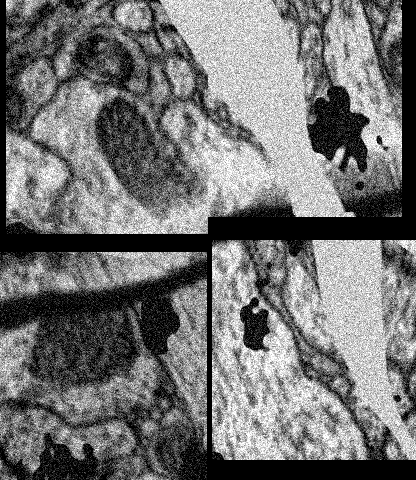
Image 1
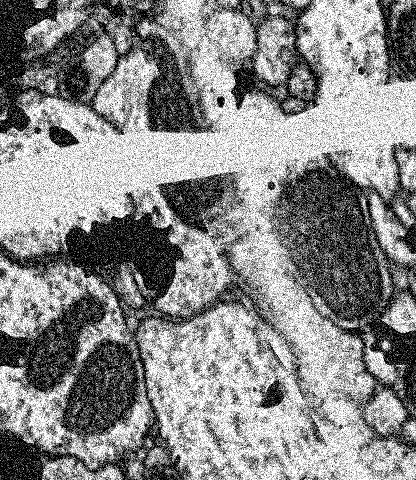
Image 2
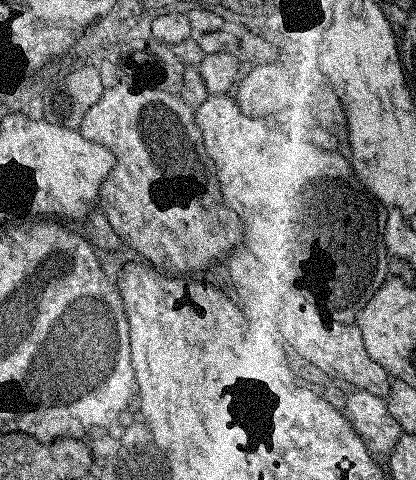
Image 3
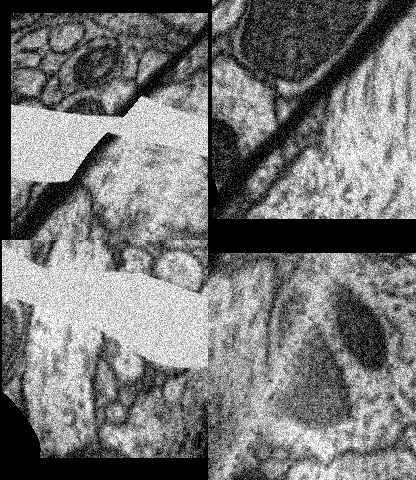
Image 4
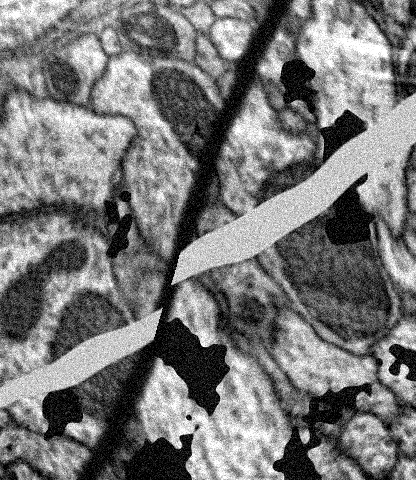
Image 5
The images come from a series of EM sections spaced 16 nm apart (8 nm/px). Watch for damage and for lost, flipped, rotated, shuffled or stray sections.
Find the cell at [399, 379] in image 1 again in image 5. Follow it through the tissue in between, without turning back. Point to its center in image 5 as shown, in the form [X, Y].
[366, 433]

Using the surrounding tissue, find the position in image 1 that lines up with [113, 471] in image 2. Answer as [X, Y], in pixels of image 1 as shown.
[115, 426]

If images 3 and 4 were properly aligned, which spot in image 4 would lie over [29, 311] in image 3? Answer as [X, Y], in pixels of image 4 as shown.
[344, 319]

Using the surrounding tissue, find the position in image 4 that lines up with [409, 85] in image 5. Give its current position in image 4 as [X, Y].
[11, 344]

